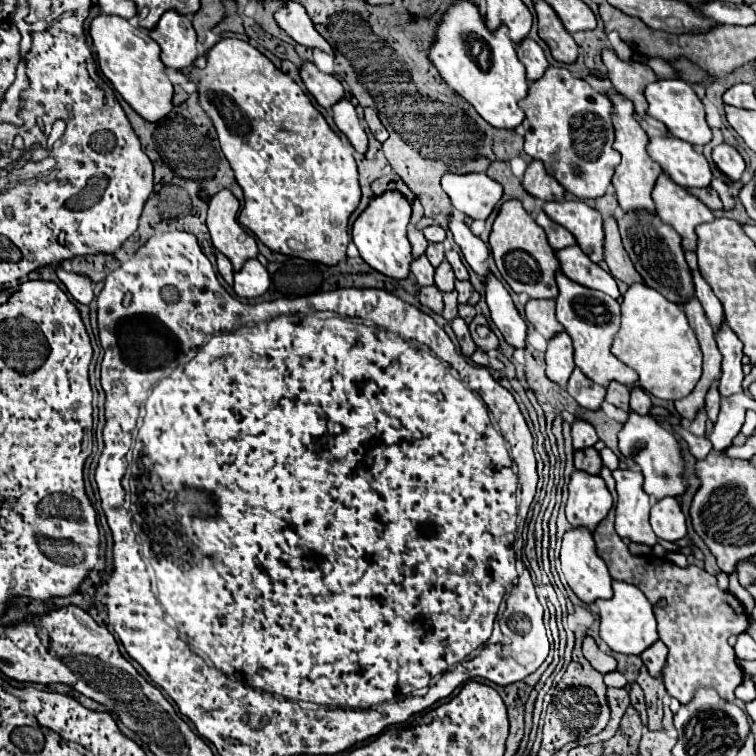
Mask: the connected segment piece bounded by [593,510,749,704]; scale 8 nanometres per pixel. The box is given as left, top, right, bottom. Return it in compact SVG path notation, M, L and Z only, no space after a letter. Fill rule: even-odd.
M613 510L597 526L593 540L597 554L609 568L611 578L637 586L653 606L659 638L669 648L663 670L663 684L667 692L683 704L693 698L697 688L711 686L721 694L721 698L733 702L733 690L741 684L743 672L735 664L735 650L729 648L727 640L729 636L741 634L749 628L749 616L743 604L731 592L719 590L715 576L707 574L703 568L679 568L665 558L633 556L627 544L615 534ZM659 600L667 600L667 604L659 608Z

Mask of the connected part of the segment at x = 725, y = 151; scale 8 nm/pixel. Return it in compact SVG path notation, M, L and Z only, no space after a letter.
M725 142L713 148L713 162L731 180L741 180L741 176L745 172L745 162L743 162L741 154Z

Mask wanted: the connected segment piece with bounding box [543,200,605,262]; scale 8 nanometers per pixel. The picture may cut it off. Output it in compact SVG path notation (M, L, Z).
M581 200L573 202L545 202L543 206L545 214L565 226L577 240L579 248L593 260L603 260L603 244L605 244L605 232L603 232L603 216L599 210L587 206Z

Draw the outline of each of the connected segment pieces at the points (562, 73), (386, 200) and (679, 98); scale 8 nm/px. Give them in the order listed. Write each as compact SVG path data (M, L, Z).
M551 66L545 72L545 78L541 82L533 82L529 86L529 94L525 102L521 102L521 110L525 110L525 152L541 160L547 174L553 176L567 192L571 192L577 198L599 198L607 192L607 186L611 184L613 170L621 156L617 156L617 150L613 150L613 124L611 124L611 104L605 94L599 94L593 90L585 80L575 78L565 68Z
M387 192L371 200L367 210L355 220L353 230L351 230L353 242L361 258L377 272L395 280L403 280L411 274L409 266L411 266L413 256L411 256L411 244L407 240L409 218L411 218L409 202L399 192Z
M659 80L647 86L645 90L647 102L649 102L649 114L657 120L661 120L669 134L675 138L681 138L693 146L705 146L711 142L713 134L709 124L705 122L705 110L701 100L697 98L697 94L693 92L693 88L687 82L681 80Z

